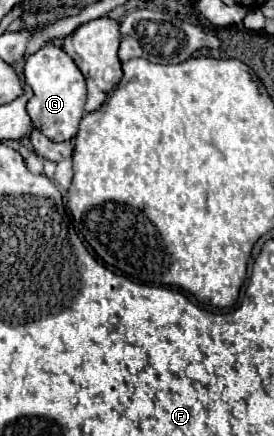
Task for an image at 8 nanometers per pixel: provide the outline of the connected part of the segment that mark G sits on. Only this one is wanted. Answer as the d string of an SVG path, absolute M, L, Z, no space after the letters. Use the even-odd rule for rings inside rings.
M46 42L38 52L26 58L24 76L26 84L34 90L34 98L28 102L28 114L34 126L54 142L72 140L72 136L78 132L78 124L84 116L86 104L84 76L74 64L74 60L60 46Z

